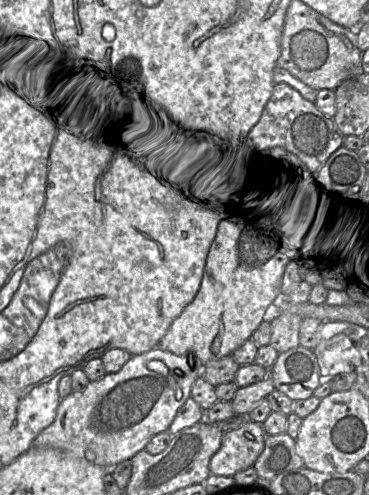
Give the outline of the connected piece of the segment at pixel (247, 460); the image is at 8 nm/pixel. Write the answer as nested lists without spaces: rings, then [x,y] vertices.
[[[248,419],[239,429],[225,432],[220,449],[210,460],[210,473],[233,477],[253,467],[263,452],[266,436],[262,424]]]

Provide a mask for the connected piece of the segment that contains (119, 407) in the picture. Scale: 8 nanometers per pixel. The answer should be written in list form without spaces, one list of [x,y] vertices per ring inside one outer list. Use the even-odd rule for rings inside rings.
[[[159,346],[132,355],[118,372],[90,381],[84,390],[74,391],[61,399],[55,420],[37,435],[33,447],[55,448],[111,470],[117,463],[131,459],[145,449],[156,434],[169,429],[177,411],[191,396],[193,383],[202,377],[203,367],[193,355],[176,355]]]

